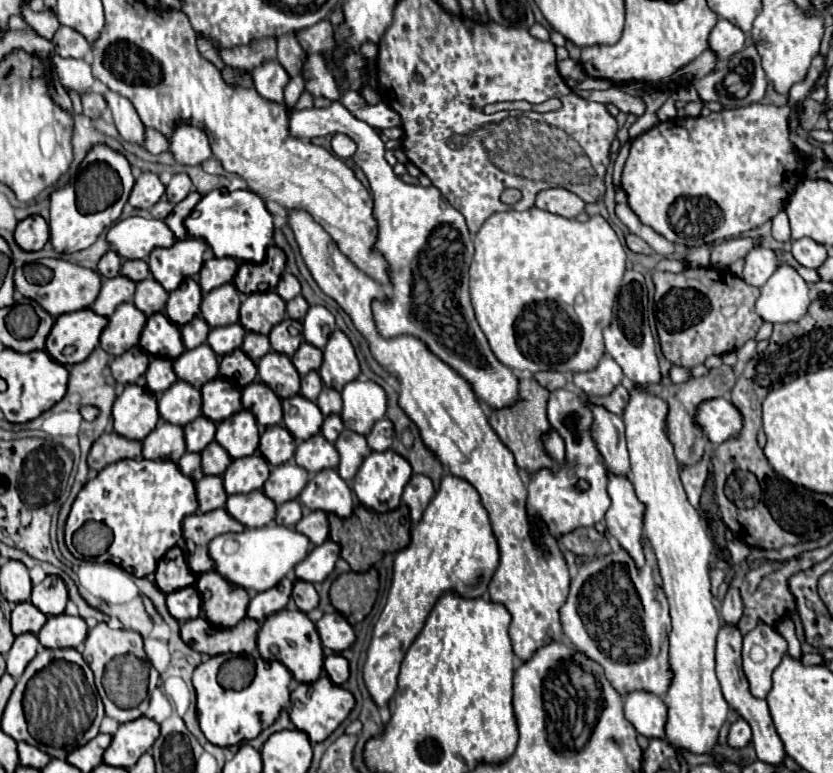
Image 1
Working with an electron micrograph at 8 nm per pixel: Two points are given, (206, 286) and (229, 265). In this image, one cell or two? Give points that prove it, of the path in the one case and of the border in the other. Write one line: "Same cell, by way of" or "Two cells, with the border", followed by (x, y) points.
Same cell, by way of (214, 281)

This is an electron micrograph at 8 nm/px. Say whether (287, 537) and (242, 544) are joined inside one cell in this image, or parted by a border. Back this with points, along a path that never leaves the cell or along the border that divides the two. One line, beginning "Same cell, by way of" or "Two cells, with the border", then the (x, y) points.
Same cell, by way of (262, 544)

